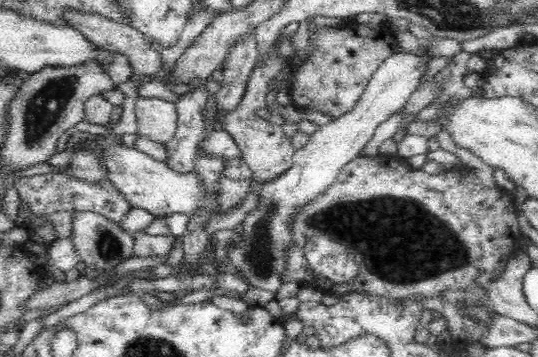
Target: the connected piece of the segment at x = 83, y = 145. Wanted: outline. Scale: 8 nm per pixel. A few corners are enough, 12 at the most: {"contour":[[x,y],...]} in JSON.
{"contour":[[115,137],[73,147],[102,160],[108,180],[155,217],[219,210],[196,172],[181,174]]}

